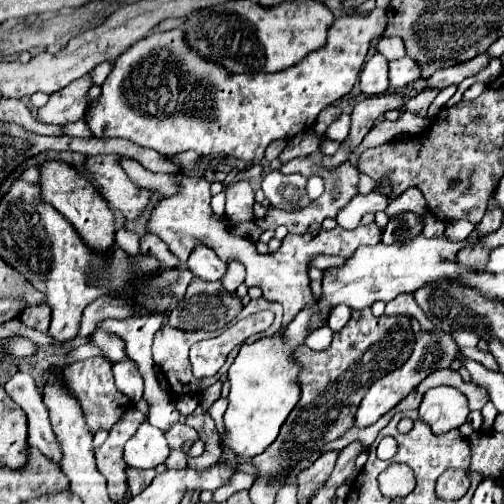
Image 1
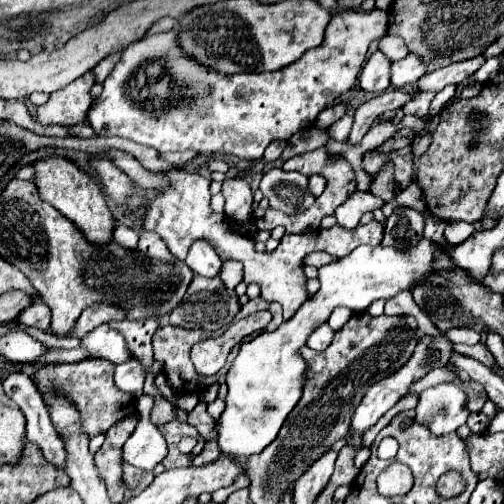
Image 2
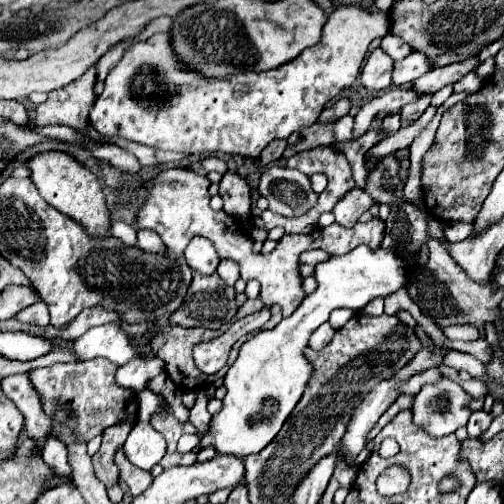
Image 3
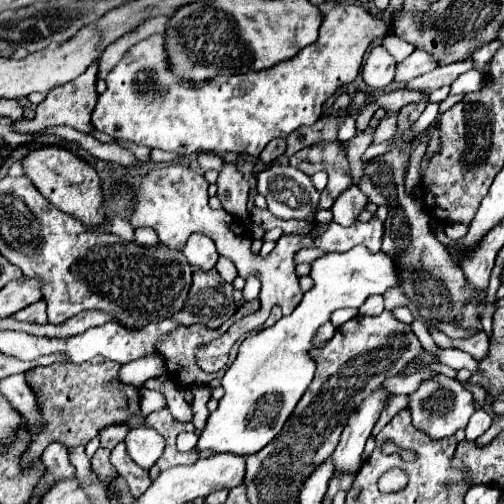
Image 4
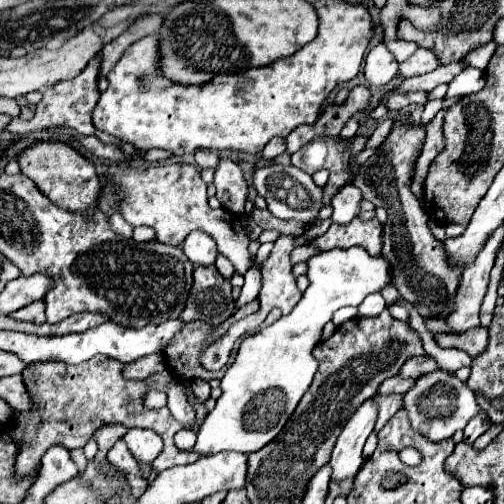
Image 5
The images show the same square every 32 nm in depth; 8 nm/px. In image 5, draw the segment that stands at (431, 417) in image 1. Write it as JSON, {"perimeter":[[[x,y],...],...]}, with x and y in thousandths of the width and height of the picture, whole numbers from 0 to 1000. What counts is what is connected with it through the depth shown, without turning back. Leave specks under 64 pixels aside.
{"perimeter":[[[877,734],[837,746],[825,766],[810,782],[802,782],[802,810],[810,813],[817,849],[857,877],[873,877],[881,869],[893,869],[901,857],[921,853],[933,829],[952,817],[940,778],[925,766],[925,758],[913,758],[905,746],[893,746]]]}

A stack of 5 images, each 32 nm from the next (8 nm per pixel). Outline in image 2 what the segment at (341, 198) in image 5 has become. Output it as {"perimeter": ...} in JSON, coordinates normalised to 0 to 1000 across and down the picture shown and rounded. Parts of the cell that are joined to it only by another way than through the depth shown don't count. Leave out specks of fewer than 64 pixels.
{"perimeter":[[[702,381],[679,409],[671,409],[667,437],[679,452],[694,456],[694,452],[706,452],[718,425],[738,421],[758,409],[762,409],[762,397],[754,397],[750,389],[742,389],[734,381]]]}

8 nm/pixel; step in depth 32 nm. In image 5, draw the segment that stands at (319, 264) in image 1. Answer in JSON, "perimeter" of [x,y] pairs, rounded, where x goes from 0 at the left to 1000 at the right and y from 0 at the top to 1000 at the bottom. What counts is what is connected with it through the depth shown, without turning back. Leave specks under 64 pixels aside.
{"perimeter":[[[601,486],[587,490],[579,504],[577,504],[577,520],[581,526],[595,522],[595,520],[607,520],[615,510],[627,506],[633,500],[629,492],[625,492],[621,486]]]}

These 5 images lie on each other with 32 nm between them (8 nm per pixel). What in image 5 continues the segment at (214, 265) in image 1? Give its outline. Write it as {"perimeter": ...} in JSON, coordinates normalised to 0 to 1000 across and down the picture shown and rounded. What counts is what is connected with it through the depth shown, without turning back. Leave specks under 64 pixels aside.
{"perimeter":[[[385,456],[373,464],[373,472],[361,484],[361,496],[373,508],[373,516],[389,528],[421,528],[433,508],[429,480],[397,456]]]}

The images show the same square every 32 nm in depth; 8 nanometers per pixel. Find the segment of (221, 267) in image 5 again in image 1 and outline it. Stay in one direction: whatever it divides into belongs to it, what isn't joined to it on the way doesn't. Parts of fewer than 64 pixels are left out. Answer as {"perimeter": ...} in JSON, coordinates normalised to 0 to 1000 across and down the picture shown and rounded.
{"perimeter":[[[456,520],[456,524],[452,524],[452,540],[448,540],[448,548],[440,552],[440,563],[444,563],[444,571],[448,571],[452,579],[468,579],[468,571],[484,560],[484,552],[488,552],[484,528],[480,528],[476,520]]]}

